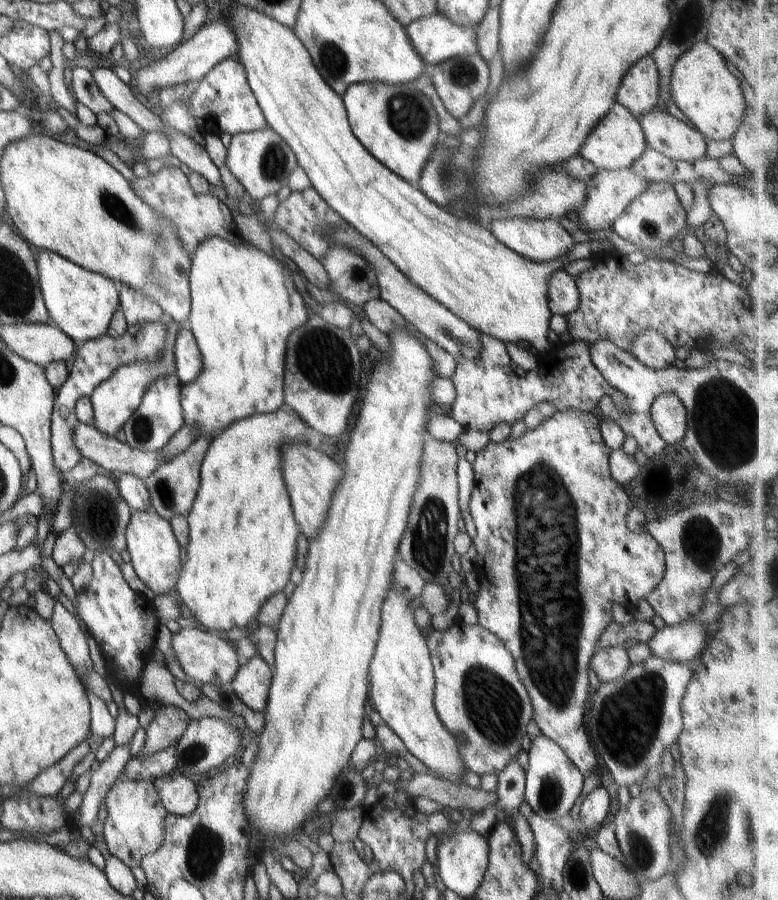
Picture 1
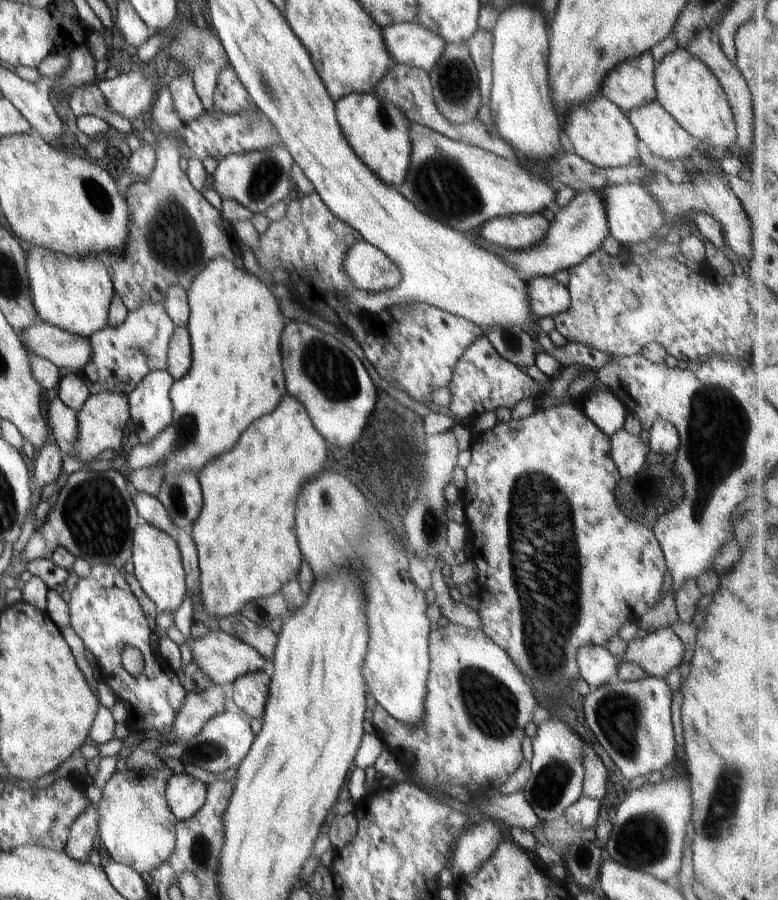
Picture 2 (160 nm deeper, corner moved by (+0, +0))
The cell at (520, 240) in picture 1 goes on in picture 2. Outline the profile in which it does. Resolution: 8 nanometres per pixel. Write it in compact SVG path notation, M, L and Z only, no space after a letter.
M541 212L501 216L484 221L480 234L505 249L527 249L544 238L549 224Z

